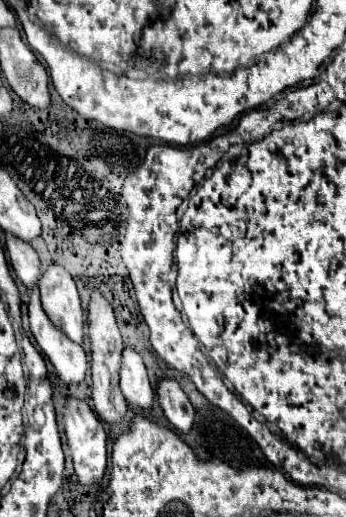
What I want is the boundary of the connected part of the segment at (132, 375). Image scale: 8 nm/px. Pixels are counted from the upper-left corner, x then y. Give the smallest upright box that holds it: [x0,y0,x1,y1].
[121,346,155,412]

